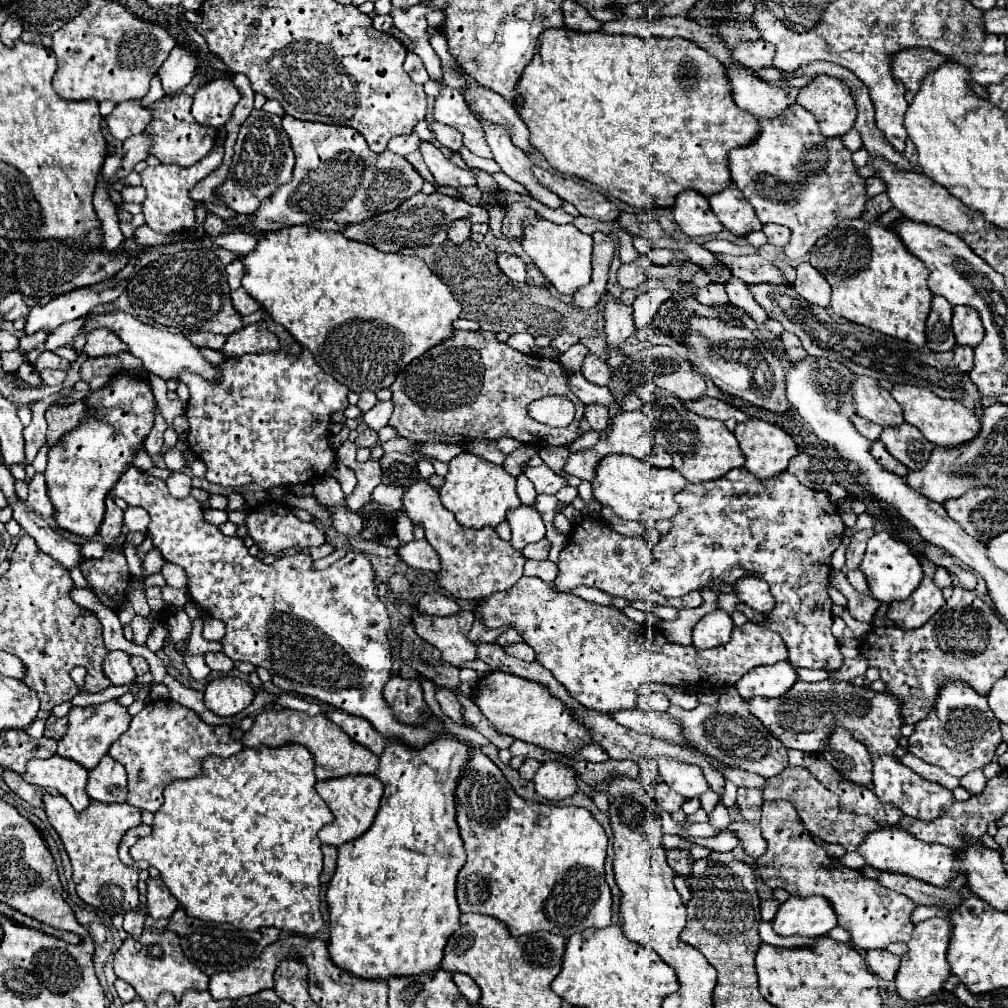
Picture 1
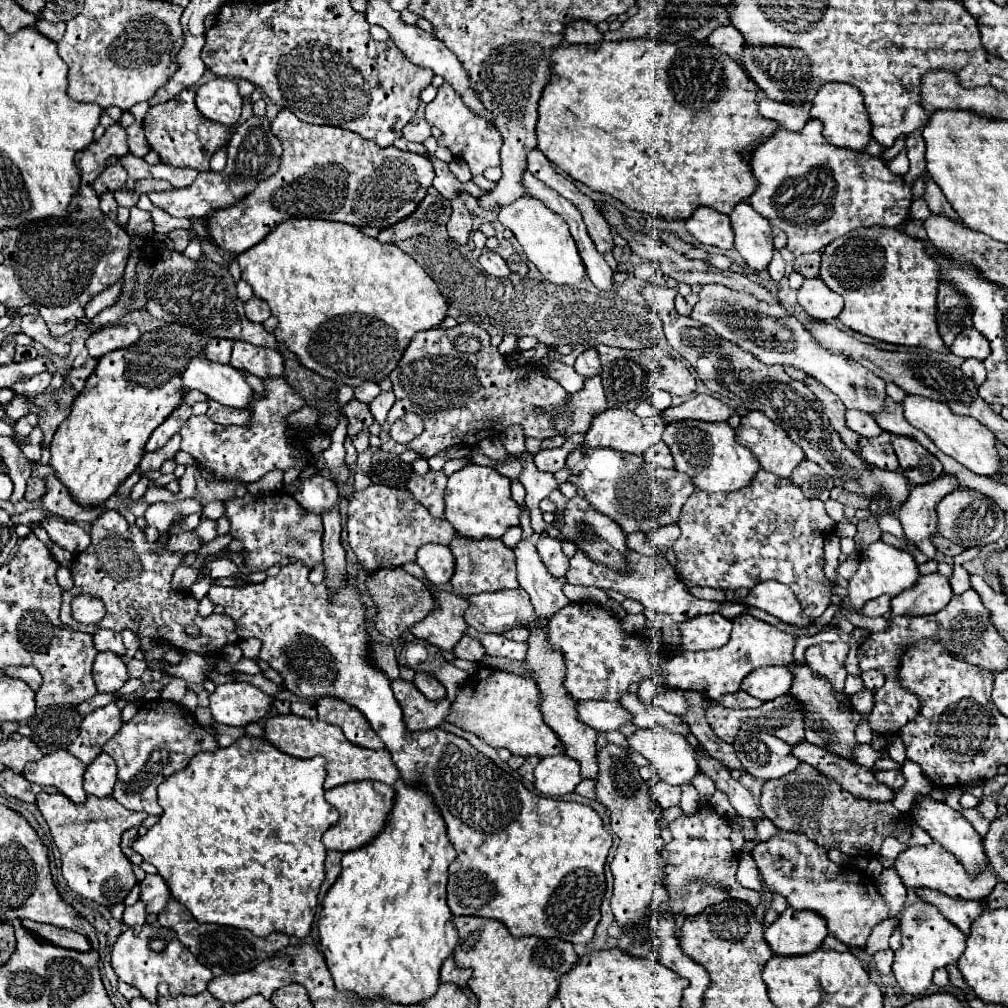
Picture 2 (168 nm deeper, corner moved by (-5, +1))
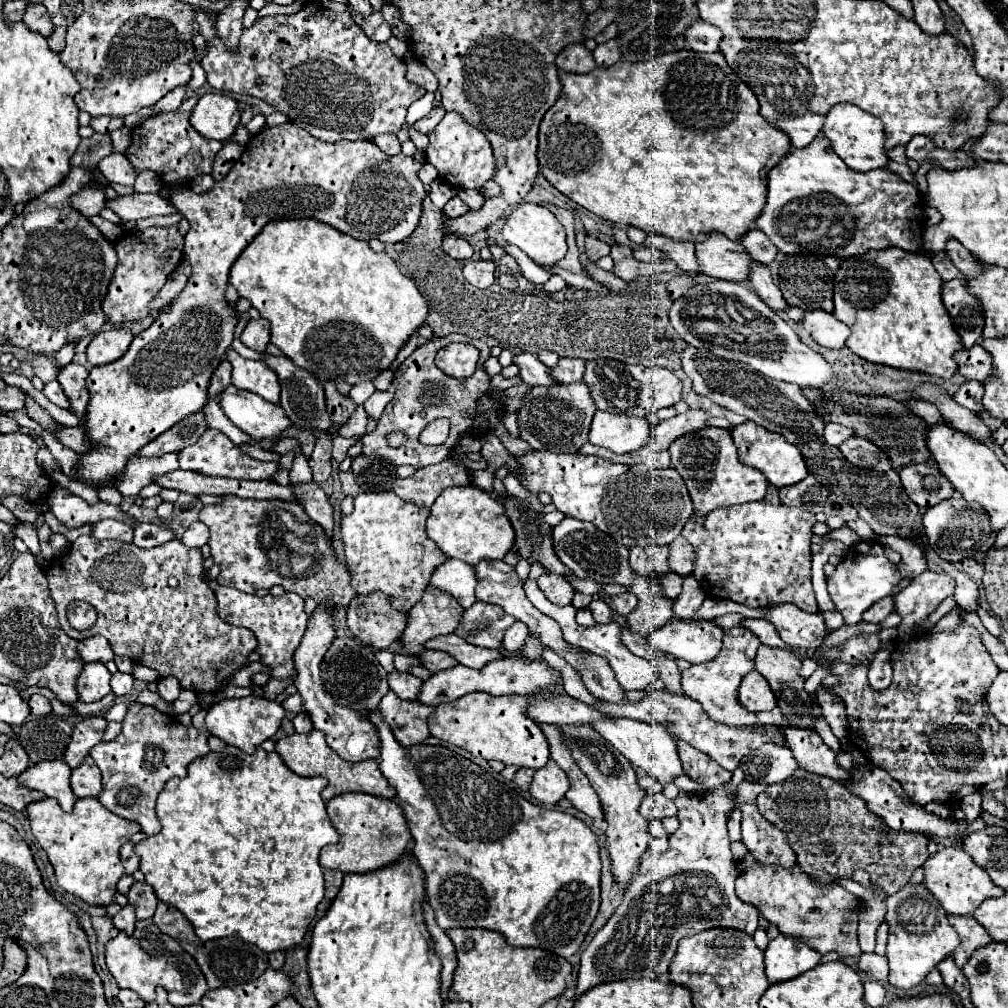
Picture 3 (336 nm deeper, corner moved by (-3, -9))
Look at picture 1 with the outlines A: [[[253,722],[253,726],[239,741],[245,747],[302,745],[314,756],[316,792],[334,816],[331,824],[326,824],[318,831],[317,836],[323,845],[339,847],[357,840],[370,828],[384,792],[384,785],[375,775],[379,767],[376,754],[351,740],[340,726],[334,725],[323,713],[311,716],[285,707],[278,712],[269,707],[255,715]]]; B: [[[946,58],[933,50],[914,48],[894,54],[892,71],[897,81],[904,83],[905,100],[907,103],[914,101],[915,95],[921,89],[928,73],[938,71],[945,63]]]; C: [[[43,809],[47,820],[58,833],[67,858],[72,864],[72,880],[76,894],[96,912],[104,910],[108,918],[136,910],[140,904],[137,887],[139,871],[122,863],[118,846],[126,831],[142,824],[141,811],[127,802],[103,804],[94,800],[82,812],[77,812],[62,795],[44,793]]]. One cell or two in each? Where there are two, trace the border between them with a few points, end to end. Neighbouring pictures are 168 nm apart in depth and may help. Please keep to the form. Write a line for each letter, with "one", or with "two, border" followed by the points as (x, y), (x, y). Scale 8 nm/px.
A: two, border (374, 775), (354, 774), (317, 781)
B: one
C: one

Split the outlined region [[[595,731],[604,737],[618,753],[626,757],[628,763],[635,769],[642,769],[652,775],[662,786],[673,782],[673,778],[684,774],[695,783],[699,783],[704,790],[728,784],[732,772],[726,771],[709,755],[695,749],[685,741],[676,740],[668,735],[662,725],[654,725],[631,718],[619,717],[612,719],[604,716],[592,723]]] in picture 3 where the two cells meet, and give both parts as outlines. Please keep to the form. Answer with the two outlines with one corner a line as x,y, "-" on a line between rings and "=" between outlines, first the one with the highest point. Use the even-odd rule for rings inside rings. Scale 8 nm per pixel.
604,716
600,720
597,720
597,722
593,722
592,727
618,753
626,757
631,766
634,766
637,770
642,769
647,771
662,786
673,782
673,778
678,778
678,776
684,774
679,759
676,739
671,738
667,730
662,728
662,725
654,725
625,717
612,719
611,717
=
676,740
676,745
684,775
689,779
699,783
704,790
728,784
732,772
726,771
709,755
685,741

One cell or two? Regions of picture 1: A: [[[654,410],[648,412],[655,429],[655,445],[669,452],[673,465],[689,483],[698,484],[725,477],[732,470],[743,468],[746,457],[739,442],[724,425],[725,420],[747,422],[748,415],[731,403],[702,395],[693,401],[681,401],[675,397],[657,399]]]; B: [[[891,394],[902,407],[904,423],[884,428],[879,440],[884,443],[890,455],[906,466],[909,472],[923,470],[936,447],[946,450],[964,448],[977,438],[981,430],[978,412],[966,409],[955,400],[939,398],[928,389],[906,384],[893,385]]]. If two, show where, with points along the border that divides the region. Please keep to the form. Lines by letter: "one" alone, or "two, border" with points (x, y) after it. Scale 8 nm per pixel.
A: two, border (682, 401), (681, 403), (691, 412), (704, 417), (720, 419), (723, 422)
B: two, border (904, 423), (913, 425), (929, 441), (937, 446)

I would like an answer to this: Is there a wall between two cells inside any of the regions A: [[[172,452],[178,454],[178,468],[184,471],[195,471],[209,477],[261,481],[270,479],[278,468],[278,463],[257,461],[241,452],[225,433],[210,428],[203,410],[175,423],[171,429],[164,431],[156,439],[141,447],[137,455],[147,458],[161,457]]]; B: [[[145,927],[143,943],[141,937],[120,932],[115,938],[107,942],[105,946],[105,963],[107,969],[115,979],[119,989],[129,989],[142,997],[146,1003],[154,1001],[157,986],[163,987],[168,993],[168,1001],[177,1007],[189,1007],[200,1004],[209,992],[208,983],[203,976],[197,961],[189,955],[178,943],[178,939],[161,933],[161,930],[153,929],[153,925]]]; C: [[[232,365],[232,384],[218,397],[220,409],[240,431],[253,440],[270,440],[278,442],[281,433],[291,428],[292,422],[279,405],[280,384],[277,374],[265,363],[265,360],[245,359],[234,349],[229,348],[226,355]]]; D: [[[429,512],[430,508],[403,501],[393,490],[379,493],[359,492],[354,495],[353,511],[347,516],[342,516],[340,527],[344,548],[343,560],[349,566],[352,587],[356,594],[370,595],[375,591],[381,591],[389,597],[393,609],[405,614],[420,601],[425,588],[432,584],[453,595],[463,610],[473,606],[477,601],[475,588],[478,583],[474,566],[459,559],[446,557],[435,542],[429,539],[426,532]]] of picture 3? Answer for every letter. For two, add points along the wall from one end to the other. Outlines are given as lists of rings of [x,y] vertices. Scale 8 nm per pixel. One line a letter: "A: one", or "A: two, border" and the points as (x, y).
A: two, border (210, 428), (194, 443), (185, 446), (178, 454)
B: one
C: two, border (231, 384), (242, 390), (256, 393), (274, 404), (278, 404)
D: two, border (447, 557), (430, 576), (430, 583)

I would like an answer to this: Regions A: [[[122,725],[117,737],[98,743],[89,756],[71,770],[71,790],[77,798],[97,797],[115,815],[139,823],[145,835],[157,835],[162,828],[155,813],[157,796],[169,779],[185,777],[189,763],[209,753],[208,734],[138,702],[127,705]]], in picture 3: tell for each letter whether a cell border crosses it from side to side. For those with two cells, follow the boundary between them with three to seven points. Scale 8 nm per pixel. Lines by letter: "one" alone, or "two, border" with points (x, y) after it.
A: two, border (89, 755), (101, 774), (102, 787), (97, 797)

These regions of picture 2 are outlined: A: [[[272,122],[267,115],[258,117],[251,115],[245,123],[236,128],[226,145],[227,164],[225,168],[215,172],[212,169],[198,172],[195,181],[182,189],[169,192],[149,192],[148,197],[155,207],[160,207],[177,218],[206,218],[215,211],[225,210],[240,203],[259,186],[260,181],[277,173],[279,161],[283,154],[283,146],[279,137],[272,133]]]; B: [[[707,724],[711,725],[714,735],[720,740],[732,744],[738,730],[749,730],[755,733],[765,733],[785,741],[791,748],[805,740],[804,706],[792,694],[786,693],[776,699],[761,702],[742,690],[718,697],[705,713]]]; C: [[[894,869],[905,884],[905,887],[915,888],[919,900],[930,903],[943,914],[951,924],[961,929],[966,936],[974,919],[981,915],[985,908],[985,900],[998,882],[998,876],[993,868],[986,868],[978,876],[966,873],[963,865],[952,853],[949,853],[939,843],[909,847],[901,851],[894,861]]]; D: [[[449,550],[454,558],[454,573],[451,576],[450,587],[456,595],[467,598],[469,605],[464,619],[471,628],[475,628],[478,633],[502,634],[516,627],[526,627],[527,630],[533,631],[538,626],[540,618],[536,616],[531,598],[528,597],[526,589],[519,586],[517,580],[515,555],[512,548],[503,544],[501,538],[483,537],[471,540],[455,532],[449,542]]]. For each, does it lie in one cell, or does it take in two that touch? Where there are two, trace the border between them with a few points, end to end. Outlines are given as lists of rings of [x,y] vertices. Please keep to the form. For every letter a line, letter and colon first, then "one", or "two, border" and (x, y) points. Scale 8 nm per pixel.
A: one
B: two, border (714, 701), (721, 705), (735, 708), (754, 707), (758, 706), (761, 702)
C: two, border (915, 888), (927, 887), (954, 898), (970, 898), (984, 901)
D: two, border (519, 586), (512, 589), (479, 592), (467, 598)

